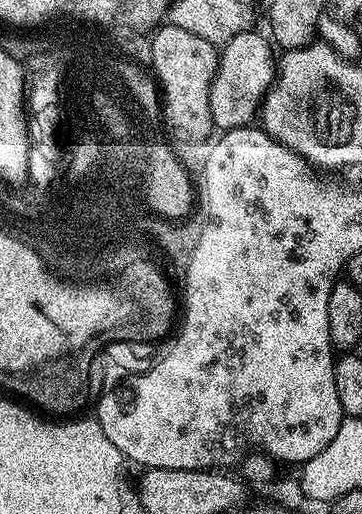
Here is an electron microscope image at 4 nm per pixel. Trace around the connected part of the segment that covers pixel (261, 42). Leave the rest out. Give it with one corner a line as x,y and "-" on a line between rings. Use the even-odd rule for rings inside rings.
244,28
221,47
219,67
215,69
215,79
211,82
209,92
211,125
219,132
252,125
260,113
264,96
275,81
276,51
266,37
263,39
257,31
251,29

